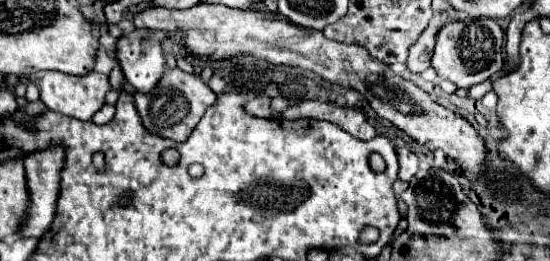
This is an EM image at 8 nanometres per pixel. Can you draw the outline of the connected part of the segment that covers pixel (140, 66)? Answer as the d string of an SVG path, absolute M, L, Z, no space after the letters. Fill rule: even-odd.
M136 30L128 36L122 36L116 44L118 48L118 62L122 66L122 72L126 80L138 90L148 94L156 82L160 82L166 60L160 48L160 42L148 40L150 32ZM120 48L124 48L120 52Z

